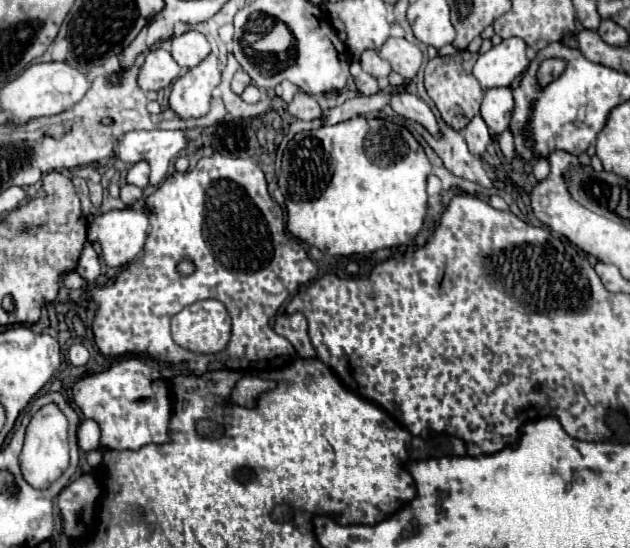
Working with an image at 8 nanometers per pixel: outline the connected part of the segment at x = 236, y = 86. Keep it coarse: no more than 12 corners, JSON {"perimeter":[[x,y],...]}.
{"perimeter":[[238,70],[232,78],[232,90],[242,94],[250,76],[244,70]]}

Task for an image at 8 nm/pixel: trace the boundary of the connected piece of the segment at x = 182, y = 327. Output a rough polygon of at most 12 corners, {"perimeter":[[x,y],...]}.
{"perimeter":[[218,300],[194,302],[172,318],[174,342],[222,352],[232,320]]}

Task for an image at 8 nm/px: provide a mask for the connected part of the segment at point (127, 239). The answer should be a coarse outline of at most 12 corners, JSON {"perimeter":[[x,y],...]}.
{"perimeter":[[138,208],[94,216],[88,240],[120,268],[142,250],[148,218]]}

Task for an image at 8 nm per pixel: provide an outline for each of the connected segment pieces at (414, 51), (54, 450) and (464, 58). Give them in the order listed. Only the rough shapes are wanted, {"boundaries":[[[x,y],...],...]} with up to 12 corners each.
{"boundaries":[[[388,38],[378,50],[392,70],[414,78],[422,50],[406,38]],[[56,404],[32,416],[20,454],[30,486],[69,466],[67,419]],[[468,50],[432,58],[428,96],[442,120],[464,128],[480,110]]]}

